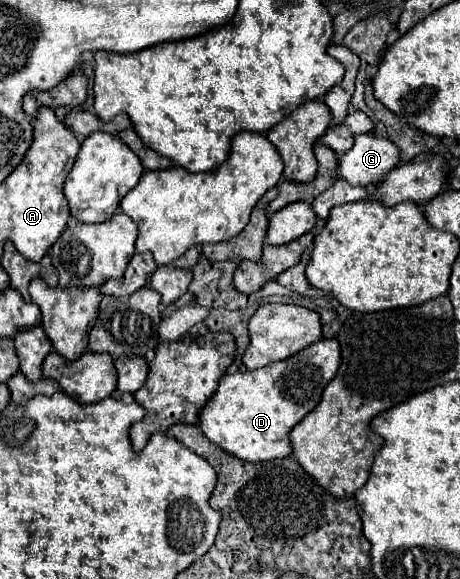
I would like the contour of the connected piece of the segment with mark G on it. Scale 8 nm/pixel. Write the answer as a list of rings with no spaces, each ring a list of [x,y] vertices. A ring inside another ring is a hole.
[[[364,133],[354,137],[354,147],[340,157],[340,177],[350,185],[378,185],[400,163],[400,149],[384,137]]]

